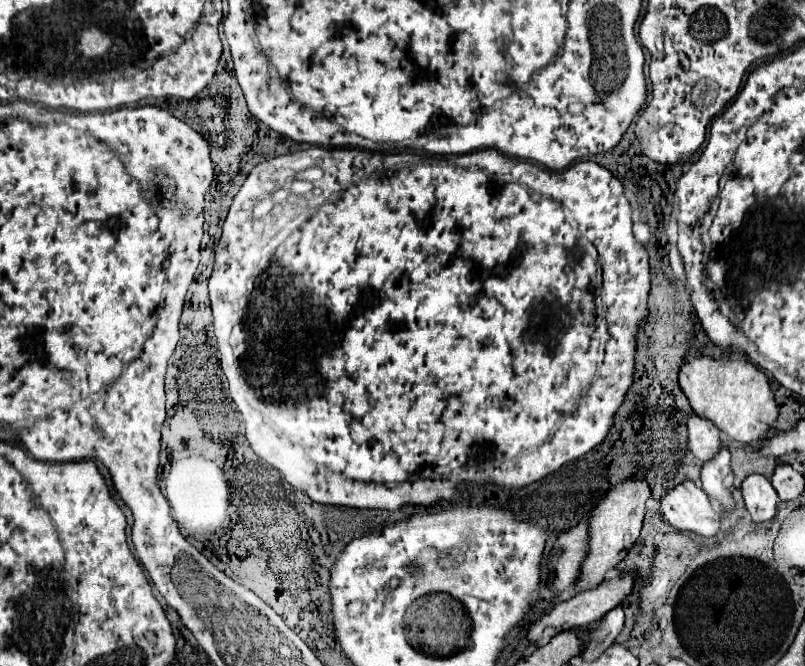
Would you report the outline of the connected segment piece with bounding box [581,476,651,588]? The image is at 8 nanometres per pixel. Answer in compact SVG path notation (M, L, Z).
M633 476L617 486L613 486L607 496L599 502L599 506L593 510L589 520L589 554L581 568L581 580L585 580L585 588L599 586L607 570L613 570L631 550L635 540L639 538L643 514L645 514L645 502L651 496L651 486L643 476Z

